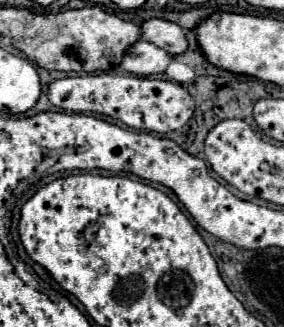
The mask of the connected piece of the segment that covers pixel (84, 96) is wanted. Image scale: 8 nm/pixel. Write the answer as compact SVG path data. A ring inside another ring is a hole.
M78 75L56 79L46 91L52 105L74 113L102 113L120 119L132 129L150 133L168 133L180 129L194 113L194 101L190 93L172 81L134 77L134 75Z

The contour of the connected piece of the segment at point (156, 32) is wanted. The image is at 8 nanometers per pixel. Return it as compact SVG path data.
M148 19L142 23L142 35L140 39L154 43L156 47L164 49L170 55L184 53L188 43L186 43L186 31L166 19Z

